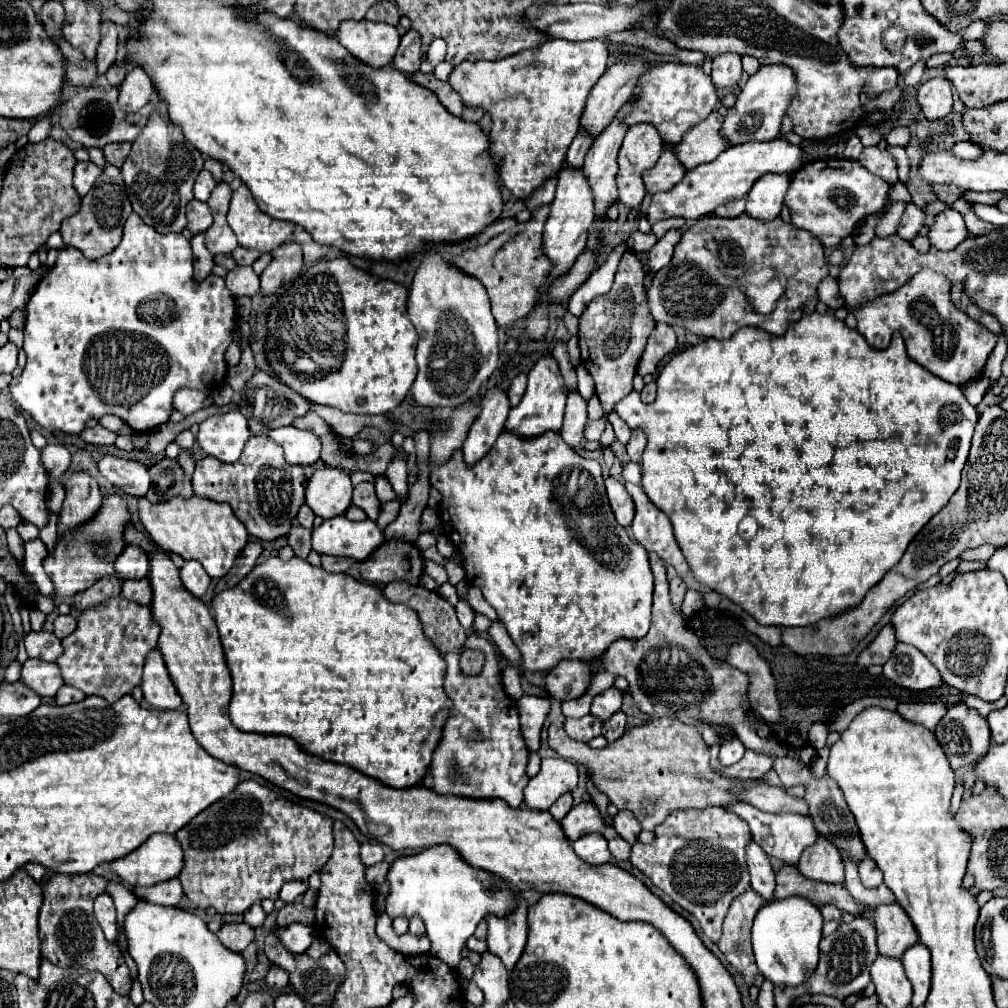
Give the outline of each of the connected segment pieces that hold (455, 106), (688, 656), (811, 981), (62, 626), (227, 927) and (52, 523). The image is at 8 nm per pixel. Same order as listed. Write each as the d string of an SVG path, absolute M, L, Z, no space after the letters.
M417 70L413 76L411 76L413 82L429 88L431 92L437 94L437 98L441 100L441 104L455 116L461 116L461 110L463 110L463 102L459 98L459 94L455 94L455 90L451 90L449 82L441 82L435 78L435 74L423 74L421 70Z
M649 554L651 570L655 576L655 594L653 594L653 622L651 630L641 640L617 640L611 644L611 652L607 650L603 656L601 670L593 678L589 692L585 698L563 702L563 714L567 718L579 718L589 712L589 700L601 690L613 686L617 676L623 676L631 684L631 696L641 712L655 716L673 716L673 718L689 718L689 720L707 720L713 724L729 724L735 728L737 738L755 752L770 754L776 759L787 756L787 751L775 739L761 738L755 730L745 724L745 712L749 710L747 686L749 678L745 672L733 668L727 662L715 660L707 654L707 650L699 644L699 638L683 628L683 618L671 604L669 582L665 576L665 564L657 554Z
M857 916L851 922L841 922L839 928L831 936L825 936L821 940L819 948L821 948L819 964L817 964L815 972L801 986L797 986L797 996L825 994L825 996L833 996L837 1000L845 1000L851 994L861 994L865 990L865 986L871 982L869 968L875 962L875 958L879 956L873 922L863 916Z
M71 614L69 616L59 616L55 620L55 636L63 640L63 638L67 638L75 630L75 626L77 626L77 620Z
M245 922L241 924L223 924L223 928L217 932L219 940L235 952L243 952L255 938L255 930L247 926Z
M49 510L49 524L47 524L47 528L41 528L41 532L39 532L39 538L45 542L45 546L49 548L49 550L53 550L53 546L55 546L55 534L57 534L57 514L55 512L51 512Z

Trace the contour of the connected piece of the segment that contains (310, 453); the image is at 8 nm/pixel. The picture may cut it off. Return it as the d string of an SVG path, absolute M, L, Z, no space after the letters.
M295 426L279 428L279 430L267 430L267 434L283 448L285 460L289 464L313 464L319 460L321 442L311 434L309 430L299 430Z

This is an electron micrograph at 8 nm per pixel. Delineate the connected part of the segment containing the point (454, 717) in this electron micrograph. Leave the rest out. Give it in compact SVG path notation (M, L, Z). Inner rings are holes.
M469 636L465 648L485 652L485 666L479 676L463 676L459 668L459 652L447 652L445 690L453 700L453 712L445 724L443 738L433 754L433 766L423 778L423 786L437 794L459 794L469 798L501 798L513 808L523 804L523 790L529 782L525 766L529 750L519 730L517 702L507 696L501 684L501 668L497 648L483 636Z

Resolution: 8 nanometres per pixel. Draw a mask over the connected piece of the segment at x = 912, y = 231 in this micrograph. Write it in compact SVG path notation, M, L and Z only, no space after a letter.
M907 202L907 204L905 204L905 212L903 212L903 216L901 216L901 222L899 222L895 234L899 234L903 240L915 238L917 232L919 232L919 228L923 226L923 220L925 220L925 218L927 218L927 216L925 216L923 210L919 210L915 204Z

